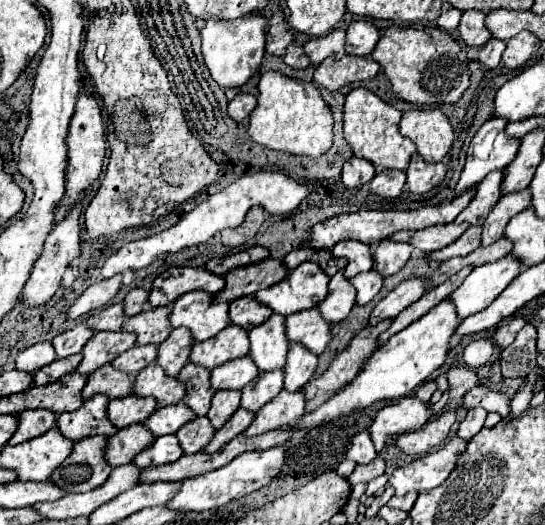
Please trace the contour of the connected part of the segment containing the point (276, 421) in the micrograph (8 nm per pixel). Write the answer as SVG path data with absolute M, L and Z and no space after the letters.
M282 390L270 404L256 412L254 424L244 432L244 436L258 436L274 428L284 428L298 422L304 416L304 392L286 392Z

